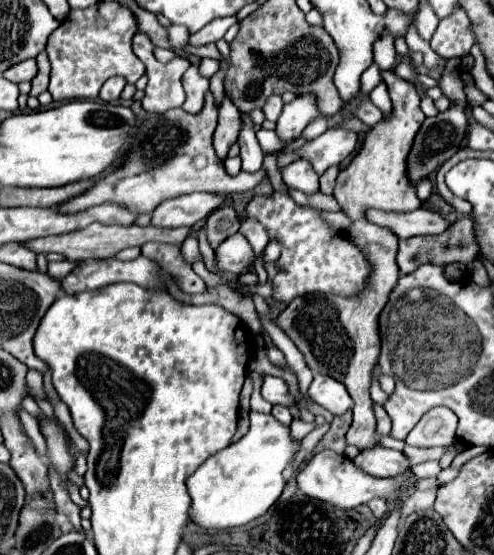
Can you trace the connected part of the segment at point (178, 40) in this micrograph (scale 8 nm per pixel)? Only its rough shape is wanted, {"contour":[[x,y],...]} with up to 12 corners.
{"contour":[[184,26],[166,28],[172,52],[188,58],[188,30]]}

